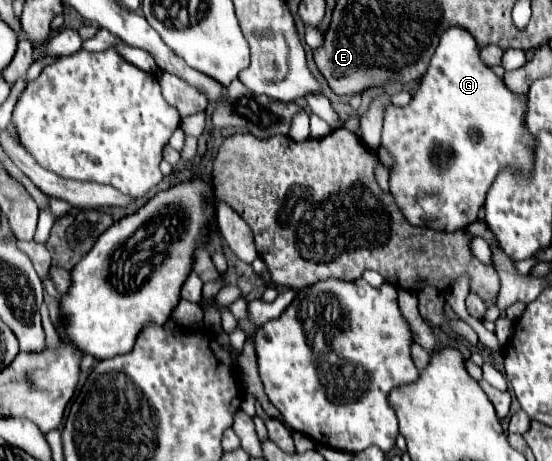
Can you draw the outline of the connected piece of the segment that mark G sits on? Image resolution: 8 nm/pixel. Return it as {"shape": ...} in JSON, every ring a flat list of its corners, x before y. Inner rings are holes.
{"shape":[[448,28,432,56,432,62,408,106,388,106,384,112,382,146,394,154,390,172,390,194,412,226,454,232,476,222,484,204,486,192,500,174,508,168,516,174,530,176,536,158,536,136,526,128,528,96,512,92,480,58,476,38,464,28]]}

